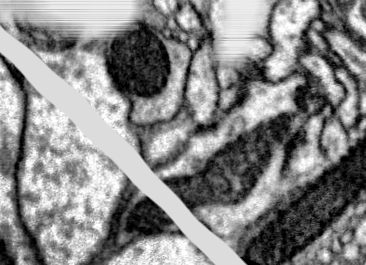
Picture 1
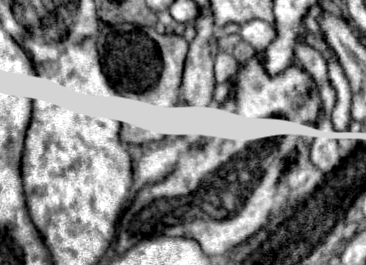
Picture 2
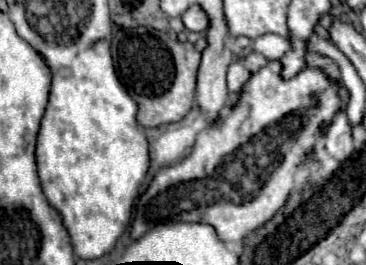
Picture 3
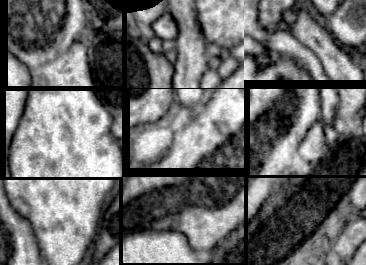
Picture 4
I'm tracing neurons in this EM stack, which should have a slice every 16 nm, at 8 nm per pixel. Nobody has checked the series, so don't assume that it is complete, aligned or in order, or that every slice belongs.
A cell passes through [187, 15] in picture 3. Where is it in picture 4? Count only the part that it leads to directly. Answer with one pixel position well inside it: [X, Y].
[166, 28]

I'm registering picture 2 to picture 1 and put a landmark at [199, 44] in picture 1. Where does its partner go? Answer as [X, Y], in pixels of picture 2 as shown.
[198, 32]

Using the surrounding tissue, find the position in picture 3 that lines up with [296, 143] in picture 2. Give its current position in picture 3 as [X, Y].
[313, 132]

